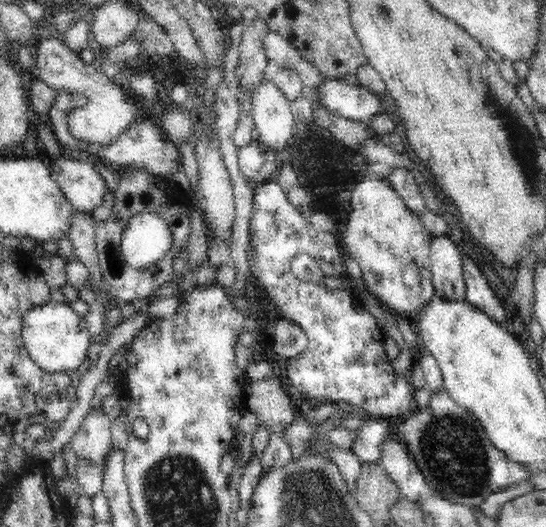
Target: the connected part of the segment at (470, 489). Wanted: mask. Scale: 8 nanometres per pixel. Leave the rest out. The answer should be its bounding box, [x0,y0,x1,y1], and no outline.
[352,391,530,506]

